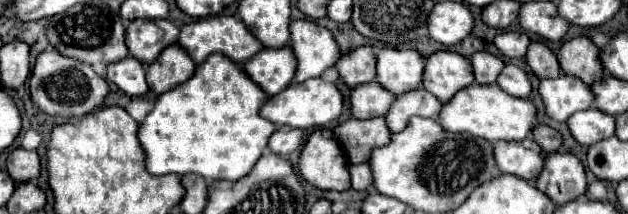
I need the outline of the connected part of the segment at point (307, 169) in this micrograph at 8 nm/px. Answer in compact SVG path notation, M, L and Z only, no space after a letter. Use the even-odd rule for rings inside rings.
M315 130L299 156L299 174L319 190L349 190L347 158L331 130Z

